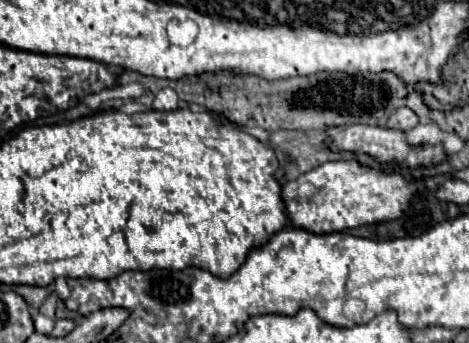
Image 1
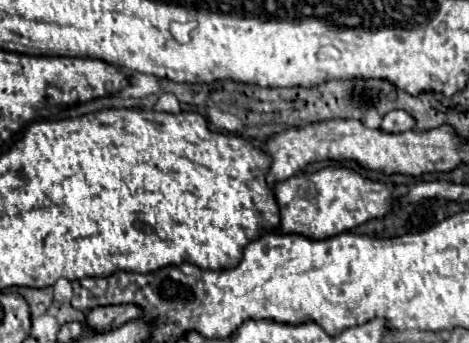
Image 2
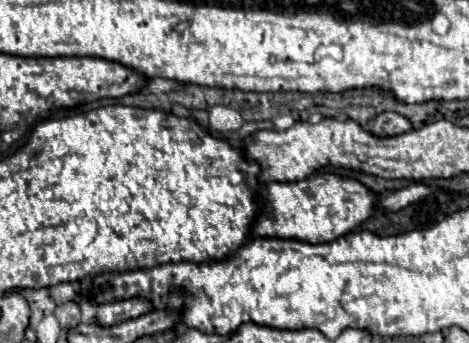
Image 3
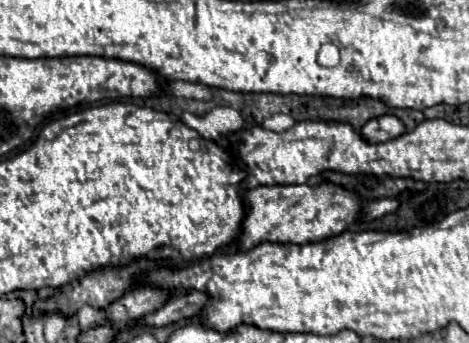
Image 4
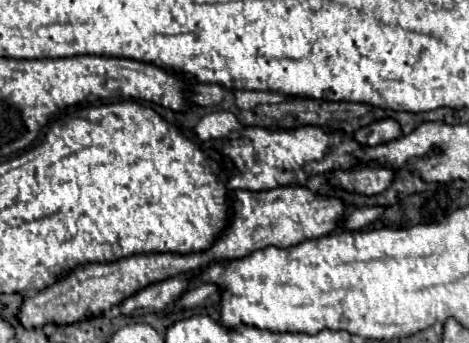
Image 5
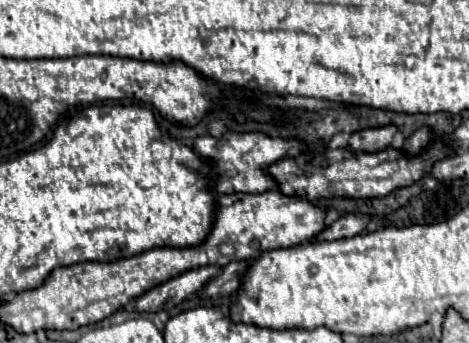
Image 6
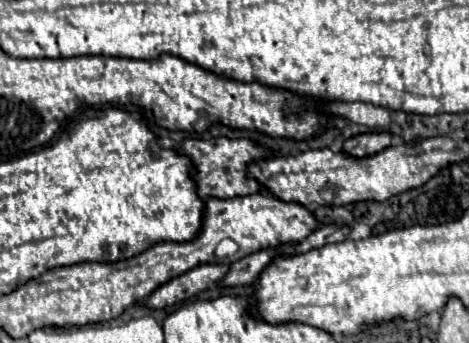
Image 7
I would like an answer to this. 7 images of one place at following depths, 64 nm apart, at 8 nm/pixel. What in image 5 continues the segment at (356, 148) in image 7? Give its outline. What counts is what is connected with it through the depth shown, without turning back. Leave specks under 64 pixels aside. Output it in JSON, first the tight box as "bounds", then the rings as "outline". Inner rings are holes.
{"bounds":[354,118,402,146],"outline":[[[384,118],[384,120],[376,120],[376,122],[360,128],[354,134],[354,140],[360,142],[362,146],[378,146],[378,144],[396,140],[400,134],[402,134],[400,124],[394,118]]]}

